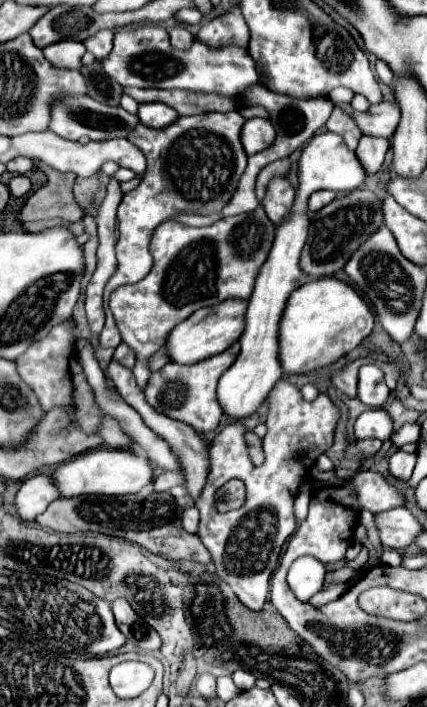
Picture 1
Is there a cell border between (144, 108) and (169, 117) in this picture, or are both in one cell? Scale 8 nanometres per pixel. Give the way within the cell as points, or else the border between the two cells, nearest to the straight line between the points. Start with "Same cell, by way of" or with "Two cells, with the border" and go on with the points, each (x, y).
Same cell, by way of (158, 112)

